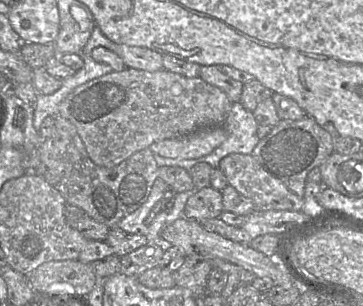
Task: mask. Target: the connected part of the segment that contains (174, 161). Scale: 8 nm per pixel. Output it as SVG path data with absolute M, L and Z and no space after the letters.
M240 102L232 103L226 121L221 125L227 133L225 141L210 154L195 159L167 158L154 153L154 159L159 167L178 166L189 172L199 163L208 163L212 168L218 168L222 158L229 154L251 154L260 141L257 130L258 122L252 112L243 107Z

